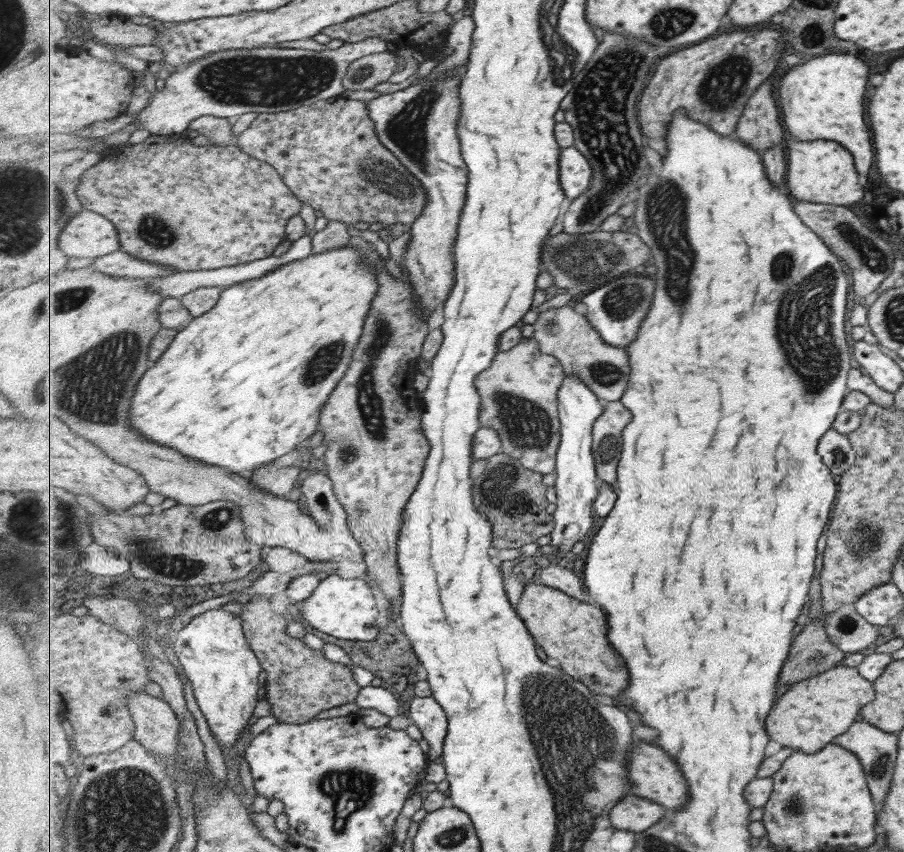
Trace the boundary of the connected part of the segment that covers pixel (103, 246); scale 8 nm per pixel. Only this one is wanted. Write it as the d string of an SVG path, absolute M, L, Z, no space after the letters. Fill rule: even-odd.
M85 208L76 214L60 235L60 249L71 258L99 260L121 250L119 230L106 215Z

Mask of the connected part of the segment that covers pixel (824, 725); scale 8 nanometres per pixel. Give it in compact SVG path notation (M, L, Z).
M835 665L833 668L807 678L805 682L795 684L771 712L771 718L766 720L766 730L771 738L781 742L783 746L803 750L807 754L817 753L817 750L830 744L831 738L843 734L853 722L859 708L870 705L874 698L872 681L868 681L858 673L855 667Z

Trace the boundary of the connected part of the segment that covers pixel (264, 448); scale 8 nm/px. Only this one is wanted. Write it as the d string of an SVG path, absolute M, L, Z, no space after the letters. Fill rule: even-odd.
M352 244L312 254L303 260L296 260L277 270L272 270L261 278L223 289L218 304L209 313L194 318L187 327L179 331L163 356L152 364L151 368L142 376L137 394L131 401L131 427L135 427L135 431L139 431L141 435L145 434L145 439L159 443L159 445L171 446L171 449L175 449L191 459L223 467L242 477L251 477L261 467L299 449L301 444L307 443L317 432L321 410L327 406L331 393L337 390L335 386L341 382L341 378L350 368L355 347L362 337L363 327L369 318L369 312L377 294L378 270L372 264L364 262L362 252L358 250L358 246L352 246Z

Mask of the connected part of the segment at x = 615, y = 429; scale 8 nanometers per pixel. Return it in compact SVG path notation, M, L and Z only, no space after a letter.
M608 401L606 412L594 425L594 458L602 484L616 487L618 466L623 456L624 431L634 421L634 414L625 403Z

